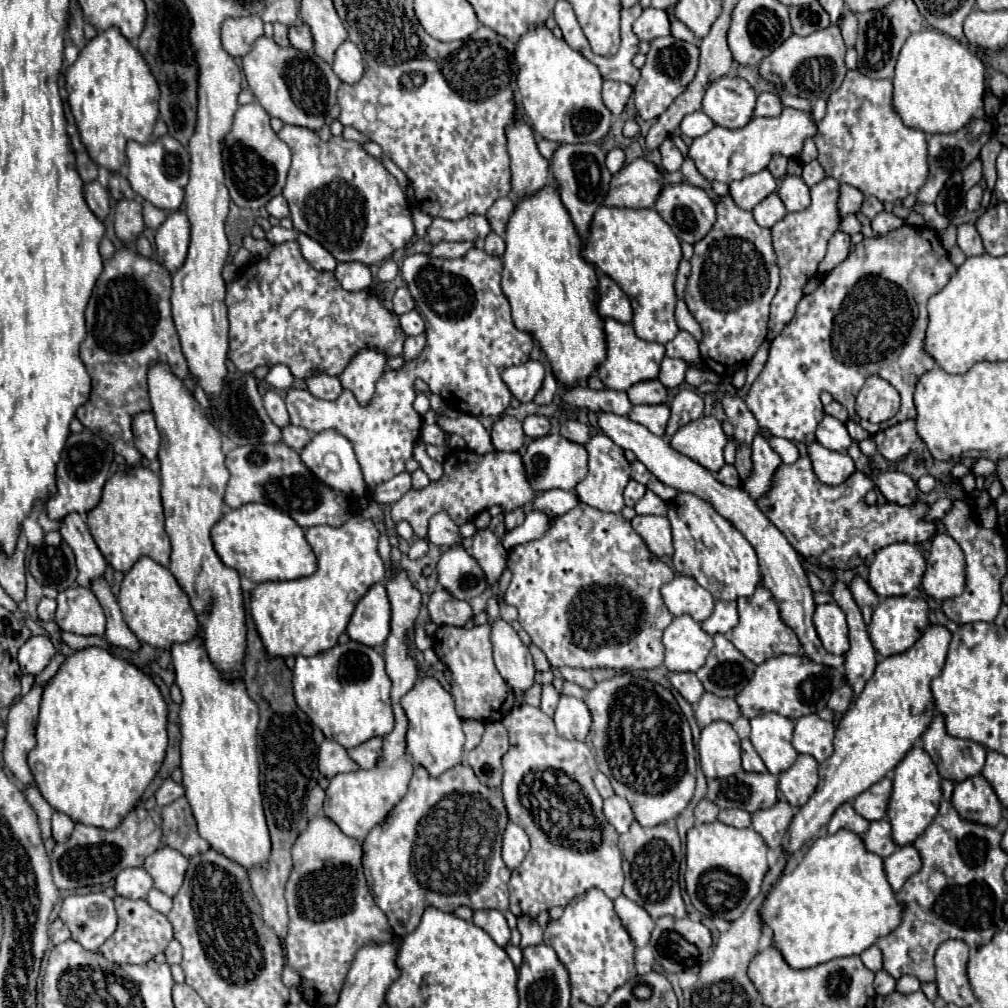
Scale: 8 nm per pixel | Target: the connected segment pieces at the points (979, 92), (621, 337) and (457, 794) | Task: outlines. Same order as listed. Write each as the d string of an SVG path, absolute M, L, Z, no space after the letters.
M924 28L908 36L908 40L900 50L896 62L896 74L892 82L894 82L894 108L900 114L902 122L926 134L950 134L966 126L970 120L984 116L982 98L984 98L984 84L986 84L986 68L982 60L976 54L972 54L966 46L962 46L958 40L938 30Z
M604 318L604 334L606 334L606 360L598 366L598 376L610 390L628 390L630 386L658 378L660 362L664 358L664 346L658 342L640 340L634 334L632 324L620 324L618 320Z
M468 764L450 768L438 778L430 778L428 772L418 766L408 784L404 800L400 800L386 820L374 826L364 840L364 876L376 906L380 906L380 910L386 914L394 934L410 934L418 926L422 912L428 906L442 912L454 912L458 906L468 906L472 910L508 910L510 870L500 854L506 824L508 812L504 800L488 786L482 786Z

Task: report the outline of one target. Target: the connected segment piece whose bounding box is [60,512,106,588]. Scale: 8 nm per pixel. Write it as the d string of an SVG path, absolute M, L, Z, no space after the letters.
M72 512L68 516L64 516L62 520L62 528L60 534L64 538L64 542L74 550L76 554L76 564L78 564L78 584L80 586L90 586L92 580L96 580L96 576L102 576L106 570L106 560L100 554L86 522L82 520L82 514Z

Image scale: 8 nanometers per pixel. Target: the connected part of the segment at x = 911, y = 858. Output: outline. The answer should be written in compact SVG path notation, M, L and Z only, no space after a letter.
M902 846L894 854L884 858L884 868L892 890L898 892L904 886L904 882L922 868L920 852L916 852L914 846Z

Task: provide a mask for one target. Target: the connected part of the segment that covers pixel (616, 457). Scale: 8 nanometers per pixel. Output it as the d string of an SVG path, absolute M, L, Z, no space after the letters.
M606 434L594 436L586 444L586 450L590 456L590 470L588 470L588 476L576 486L580 502L584 502L592 508L598 508L602 512L620 512L624 508L622 492L630 480L630 464L624 458L624 450L620 446L616 446Z

